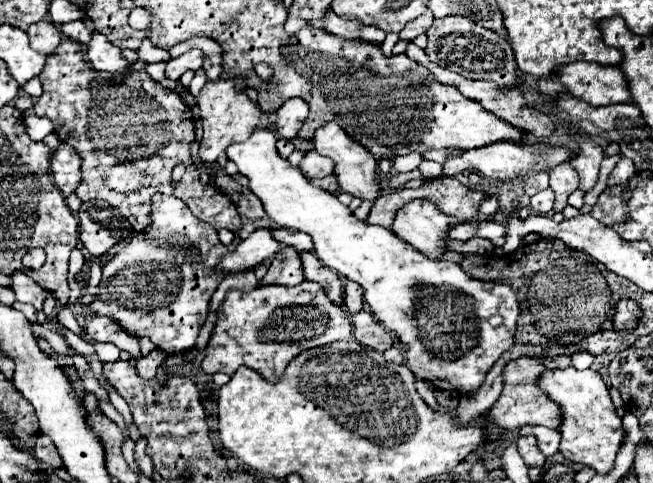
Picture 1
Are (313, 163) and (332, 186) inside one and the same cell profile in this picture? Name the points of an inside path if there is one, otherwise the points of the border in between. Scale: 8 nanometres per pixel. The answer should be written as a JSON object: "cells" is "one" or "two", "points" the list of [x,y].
{"cells":"two","points":[[307,179],[318,180],[334,173]]}

